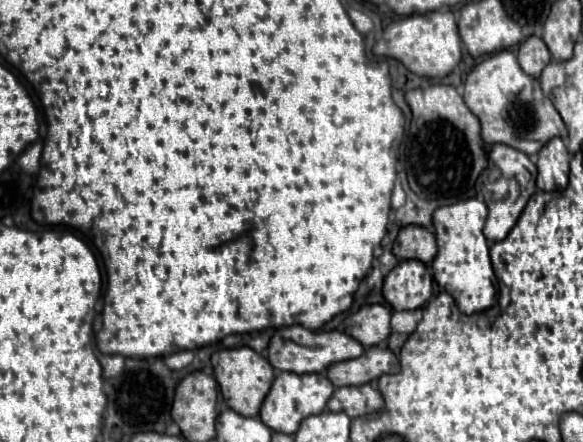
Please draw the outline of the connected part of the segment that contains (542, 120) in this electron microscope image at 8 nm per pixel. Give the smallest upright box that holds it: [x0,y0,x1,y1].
[463,51,567,155]

